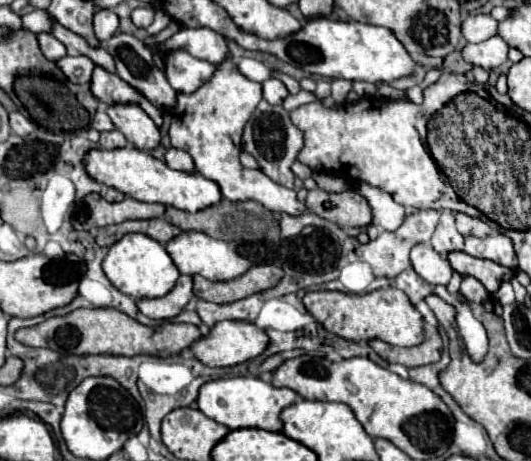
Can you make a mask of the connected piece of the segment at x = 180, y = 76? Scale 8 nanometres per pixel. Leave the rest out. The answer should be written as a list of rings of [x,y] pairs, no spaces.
[[[186,50],[164,52],[164,72],[176,92],[194,92],[210,80],[214,70],[214,64],[194,58]]]

